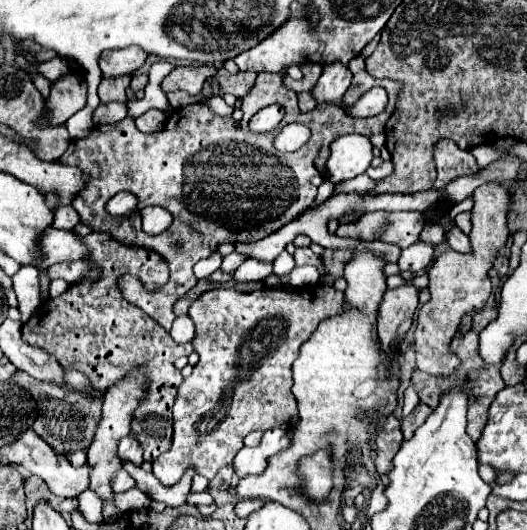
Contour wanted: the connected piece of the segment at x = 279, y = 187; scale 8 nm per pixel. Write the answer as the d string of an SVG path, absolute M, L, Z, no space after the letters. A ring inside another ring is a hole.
M259 73L255 85L243 97L241 125L235 125L231 117L213 115L205 105L189 105L173 111L173 115L167 117L165 129L149 135L141 133L131 117L113 125L99 125L87 137L73 139L59 157L61 163L89 175L87 185L71 201L83 225L111 235L117 243L155 251L169 263L171 279L159 291L145 291L140 280L130 274L121 275L117 283L121 295L129 303L141 307L165 331L169 331L175 321L173 305L177 299L185 297L185 293L197 285L193 267L199 259L215 253L223 243L261 239L309 209L317 197L317 187L311 185L311 177L321 175L317 169L319 155L323 153L325 163L331 149L329 145L341 135L361 133L371 137L373 133L381 133L395 109L391 103L395 95L389 95L389 105L383 113L367 119L351 117L347 109L335 105L317 105L315 111L303 115L297 101L297 93L285 87L283 75ZM275 101L287 109L281 127L287 123L303 123L313 133L309 143L295 153L281 153L275 149L273 139L279 129L269 135L257 135L247 129L249 119L261 107ZM119 191L135 193L139 197L139 209L147 205L165 207L173 215L173 225L159 235L147 235L141 229L139 211L133 217L111 217L105 205ZM175 241L181 243L181 251L173 249Z

